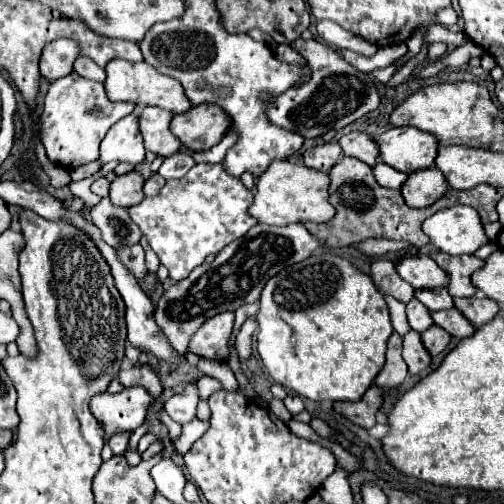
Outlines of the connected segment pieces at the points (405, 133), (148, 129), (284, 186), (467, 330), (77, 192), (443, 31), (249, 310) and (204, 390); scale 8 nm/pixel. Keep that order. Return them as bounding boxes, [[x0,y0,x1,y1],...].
[[376,126,438,174],[140,106,180,156],[248,160,336,226],[432,308,474,338],[68,172,101,208],[424,24,468,46],[230,304,256,344],[196,376,222,400]]

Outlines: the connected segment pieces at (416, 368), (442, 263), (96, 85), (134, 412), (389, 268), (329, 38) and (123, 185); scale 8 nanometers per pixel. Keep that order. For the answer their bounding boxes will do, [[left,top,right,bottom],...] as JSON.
[[402,330,430,374],[430,252,484,298],[40,72,134,170],[90,386,154,440],[370,260,414,302],[316,20,376,56],[110,170,144,208]]

